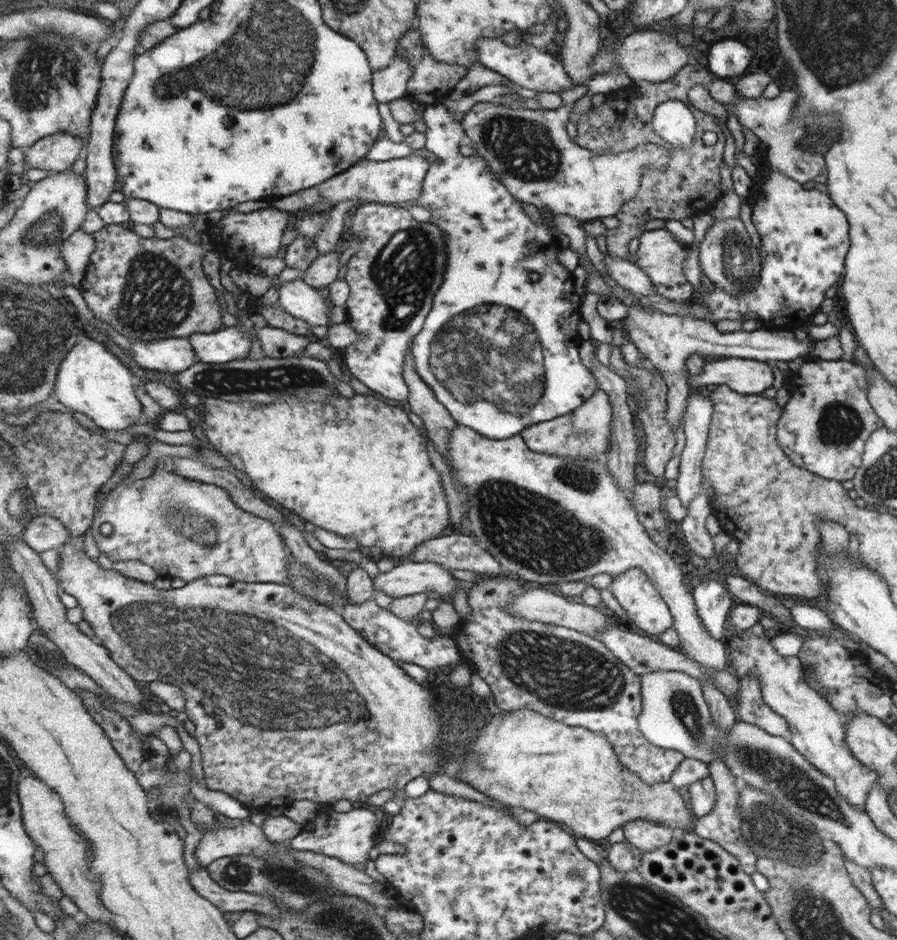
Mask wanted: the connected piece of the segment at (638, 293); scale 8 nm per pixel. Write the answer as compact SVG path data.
M607 253L603 255L609 276L627 289L637 303L642 296L654 296L656 289L651 278L632 259L624 260Z

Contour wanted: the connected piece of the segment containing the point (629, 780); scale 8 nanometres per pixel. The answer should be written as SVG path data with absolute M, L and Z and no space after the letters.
M527 708L490 714L486 725L468 746L468 756L469 765L460 773L459 780L490 800L535 812L540 818L564 824L570 831L593 842L608 838L614 830L624 828L628 822L638 818L666 825L676 832L688 833L690 828L694 830L696 826L679 789L670 781L648 786L639 776L625 770L607 736L591 729L556 722Z

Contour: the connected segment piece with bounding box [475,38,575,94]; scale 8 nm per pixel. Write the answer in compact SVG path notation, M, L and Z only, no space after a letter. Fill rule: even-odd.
M481 38L475 48L479 56L479 63L490 70L499 72L513 82L524 88L536 90L536 92L556 92L560 94L568 88L574 88L575 84L568 76L564 65L556 60L544 49L539 49L533 44L528 44L524 40L519 47L510 47L498 38Z

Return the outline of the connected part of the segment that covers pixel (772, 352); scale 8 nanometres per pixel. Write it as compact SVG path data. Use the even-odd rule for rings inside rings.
M628 306L627 317L621 321L622 330L626 332L628 341L638 348L645 358L660 371L667 385L666 418L673 426L673 431L680 426L680 418L686 408L686 399L692 391L688 385L687 361L697 354L711 358L745 358L767 363L769 360L789 360L810 358L816 342L809 336L800 341L796 340L793 330L773 329L763 327L754 332L718 332L712 322L698 320L691 316L663 314L658 310L645 312L642 306Z

